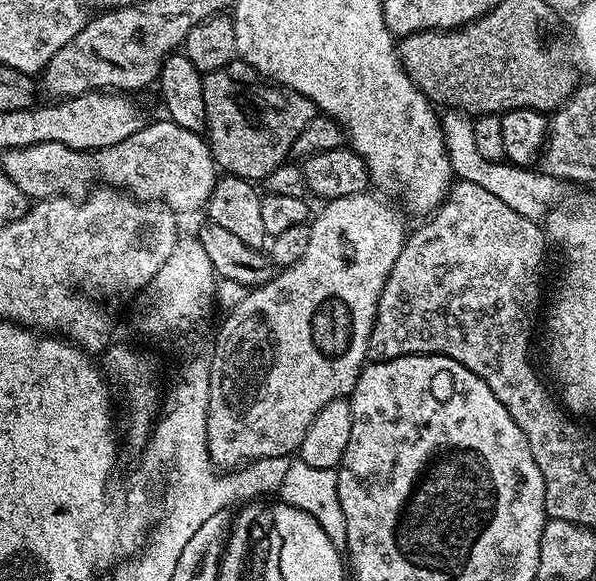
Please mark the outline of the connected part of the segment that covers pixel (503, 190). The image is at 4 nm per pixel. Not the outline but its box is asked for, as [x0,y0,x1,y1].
[441,112,561,220]

